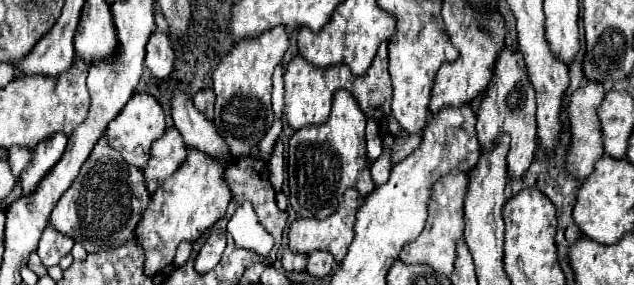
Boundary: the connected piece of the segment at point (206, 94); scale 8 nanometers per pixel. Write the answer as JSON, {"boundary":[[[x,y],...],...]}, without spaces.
{"boundary":[[[210,88],[200,90],[198,94],[195,94],[193,104],[208,120],[212,120],[212,114],[214,114],[214,92]]]}

